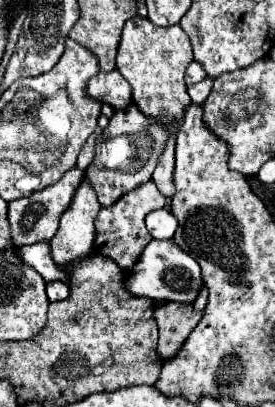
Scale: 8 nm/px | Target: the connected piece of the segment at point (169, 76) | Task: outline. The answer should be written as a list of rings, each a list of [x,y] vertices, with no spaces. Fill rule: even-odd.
[[[133,16],[127,20],[117,54],[117,70],[133,88],[133,102],[145,114],[153,116],[167,132],[169,138],[175,138],[179,132],[183,112],[191,98],[185,86],[185,70],[193,62],[193,50],[187,40],[187,34],[179,24],[175,26],[155,26],[149,18]]]

